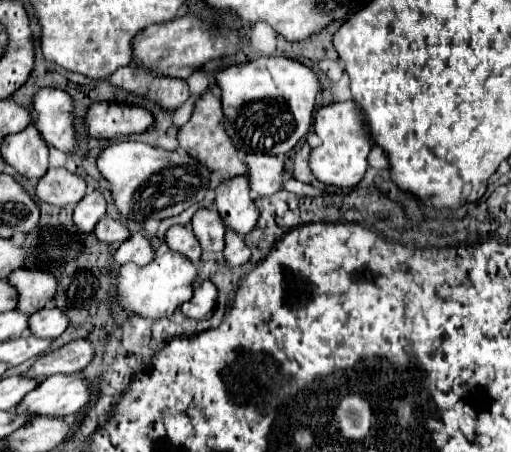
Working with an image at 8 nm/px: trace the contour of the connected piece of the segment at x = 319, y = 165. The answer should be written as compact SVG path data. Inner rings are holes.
M354 101L324 105L316 111L312 127L322 141L318 147L314 147L310 151L312 175L324 185L334 185L340 189L348 189L348 187L358 185L368 169L366 157L372 149L372 141L368 139L368 131L364 127L362 113L358 111L358 105Z

